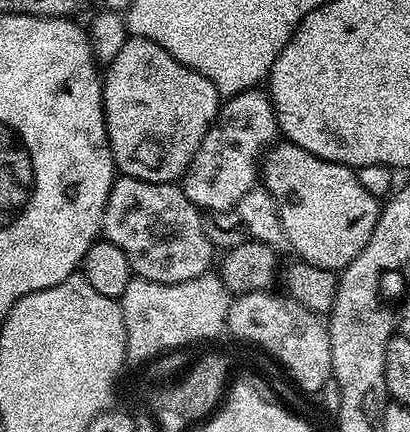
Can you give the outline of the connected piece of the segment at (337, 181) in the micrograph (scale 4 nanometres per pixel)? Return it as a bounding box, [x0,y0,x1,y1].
[262,142,381,270]

